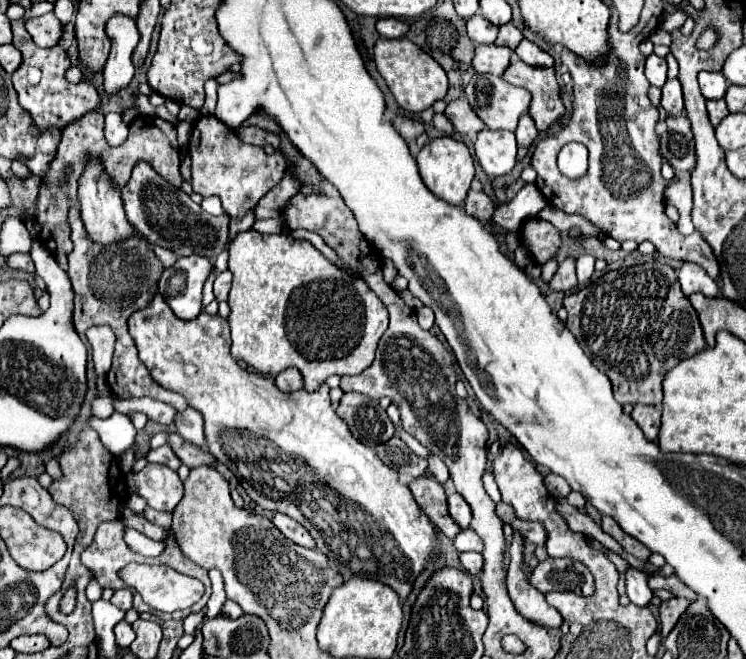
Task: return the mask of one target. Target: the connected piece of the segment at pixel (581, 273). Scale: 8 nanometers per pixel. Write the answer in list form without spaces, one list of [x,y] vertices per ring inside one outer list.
[[[583,254],[576,260],[576,276],[579,283],[585,283],[593,274],[593,266],[595,266],[595,258],[589,254]]]

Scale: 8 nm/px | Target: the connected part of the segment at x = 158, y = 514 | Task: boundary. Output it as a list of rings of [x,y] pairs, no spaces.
[[[145,508],[143,510],[143,516],[149,520],[149,522],[153,522],[153,524],[157,524],[157,526],[161,526],[161,528],[169,529],[172,524],[172,514],[166,511],[157,511],[153,510],[153,508]]]

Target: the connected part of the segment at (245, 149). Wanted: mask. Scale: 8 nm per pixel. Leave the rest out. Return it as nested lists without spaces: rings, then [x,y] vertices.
[[[201,116],[191,130],[191,140],[189,140],[189,156],[191,156],[191,186],[195,192],[199,192],[201,196],[219,196],[223,202],[223,208],[229,216],[243,216],[247,212],[247,208],[253,208],[261,196],[265,196],[265,192],[269,188],[273,188],[273,184],[277,184],[287,168],[285,158],[281,156],[281,152],[273,152],[267,154],[261,146],[253,146],[253,144],[245,144],[237,138],[235,130],[225,126],[221,120],[217,120],[215,116]]]

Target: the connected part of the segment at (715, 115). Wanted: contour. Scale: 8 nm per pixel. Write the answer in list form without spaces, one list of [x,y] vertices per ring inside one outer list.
[[[725,100],[707,102],[707,112],[709,112],[709,120],[711,120],[713,126],[719,126],[719,122],[729,114],[729,110],[725,106]]]

